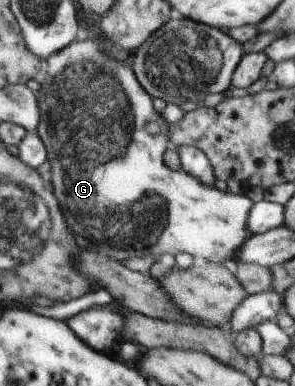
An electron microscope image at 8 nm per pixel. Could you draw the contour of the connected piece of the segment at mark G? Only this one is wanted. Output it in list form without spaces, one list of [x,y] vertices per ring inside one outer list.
[[[74,40],[72,44],[50,54],[46,61],[46,70],[44,79],[40,83],[40,91],[38,95],[38,104],[40,108],[40,126],[38,132],[40,139],[47,150],[47,160],[50,164],[52,194],[58,202],[60,214],[64,218],[66,226],[78,238],[85,243],[91,244],[91,249],[106,258],[116,260],[142,258],[150,256],[158,258],[162,254],[170,254],[172,256],[178,253],[187,253],[196,261],[209,261],[214,263],[231,264],[232,258],[238,253],[240,246],[250,232],[247,231],[247,215],[254,205],[244,194],[231,194],[230,192],[220,192],[212,186],[206,186],[199,179],[192,178],[186,171],[171,172],[164,165],[162,156],[169,147],[170,138],[168,135],[168,124],[162,116],[158,116],[150,104],[150,95],[143,90],[138,84],[138,80],[134,78],[132,70],[121,64],[120,61],[114,60],[110,56],[98,49],[98,40]]]

